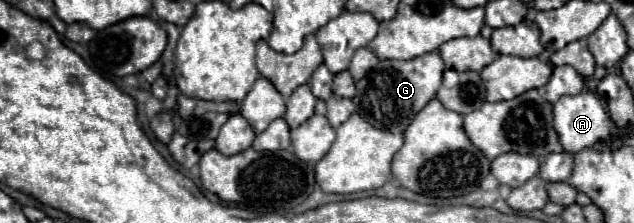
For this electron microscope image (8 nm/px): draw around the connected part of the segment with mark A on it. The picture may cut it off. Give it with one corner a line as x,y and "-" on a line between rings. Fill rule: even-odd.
582,91
574,97
560,97
554,103
554,129
558,133
558,139
564,147
564,151
568,151
568,153
578,153
582,149
598,143
600,139
610,137
610,131
612,131
610,125
612,125
612,121
594,93

